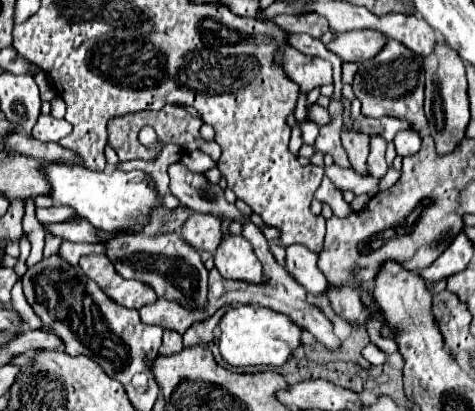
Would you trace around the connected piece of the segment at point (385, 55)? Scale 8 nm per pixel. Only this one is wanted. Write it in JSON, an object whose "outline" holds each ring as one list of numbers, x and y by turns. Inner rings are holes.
{"outline":[[390,39,376,57,362,63,358,73,354,75,352,89,362,103,364,117,390,115,390,117,398,117,398,119,410,119,416,125,416,131,426,129,422,57,414,55,402,43]]}

